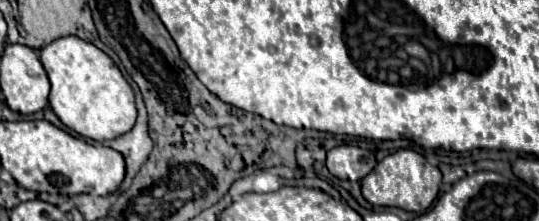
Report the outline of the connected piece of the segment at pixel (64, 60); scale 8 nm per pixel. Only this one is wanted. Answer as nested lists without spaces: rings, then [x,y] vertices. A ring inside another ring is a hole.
[[[65,36],[47,44],[39,58],[51,82],[49,104],[67,128],[95,142],[117,138],[133,128],[137,118],[133,88],[103,50],[77,36]]]

